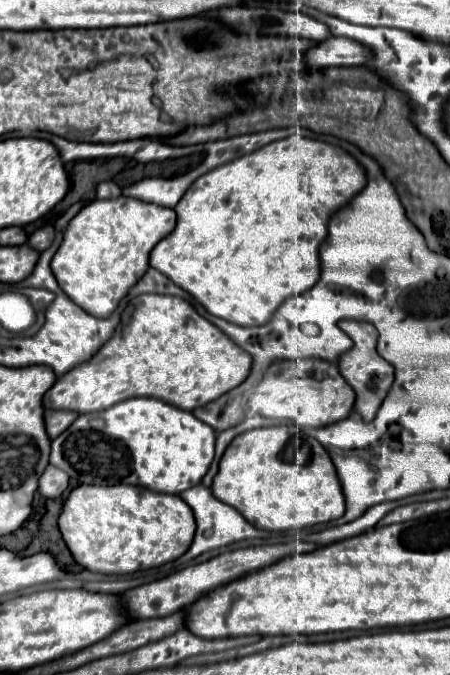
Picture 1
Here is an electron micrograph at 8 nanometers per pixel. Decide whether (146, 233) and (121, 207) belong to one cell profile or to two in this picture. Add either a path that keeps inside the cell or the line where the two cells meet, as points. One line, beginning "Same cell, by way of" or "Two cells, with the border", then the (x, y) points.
Same cell, by way of (140, 235)

